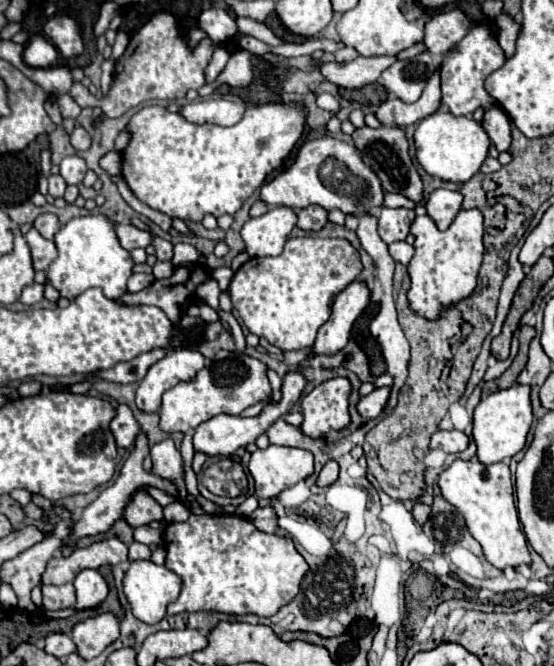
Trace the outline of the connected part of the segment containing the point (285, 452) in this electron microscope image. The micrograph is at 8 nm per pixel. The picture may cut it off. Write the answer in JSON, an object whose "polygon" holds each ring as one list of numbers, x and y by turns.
{"polygon":[[271,444,251,454,249,472,255,478,255,494,259,498,275,498,283,488,313,474,313,454,301,448]]}

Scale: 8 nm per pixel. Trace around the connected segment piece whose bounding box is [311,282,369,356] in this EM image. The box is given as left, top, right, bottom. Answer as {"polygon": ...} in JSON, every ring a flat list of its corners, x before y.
{"polygon":[[363,282,349,284,333,304,333,312,329,320,319,328,317,340,311,346,313,356,333,356,345,348,349,342,351,326,359,318,359,314,369,304,369,290]]}

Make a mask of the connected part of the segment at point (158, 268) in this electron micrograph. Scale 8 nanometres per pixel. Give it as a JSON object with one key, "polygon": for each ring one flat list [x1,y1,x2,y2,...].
{"polygon":[[157,262,157,264,153,266,153,276,155,276,157,280,169,278,169,276,173,274,173,270,175,270,175,264,173,264,173,262]]}

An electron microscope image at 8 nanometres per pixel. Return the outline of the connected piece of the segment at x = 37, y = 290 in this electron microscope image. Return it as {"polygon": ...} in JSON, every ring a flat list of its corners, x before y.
{"polygon":[[31,284,31,286,25,286,23,288,23,294,19,298,25,306,33,306,37,302,43,300,43,286,41,284]]}

